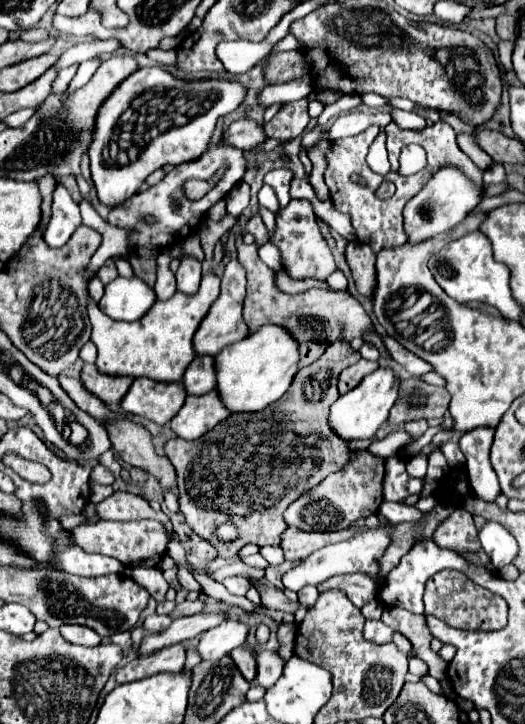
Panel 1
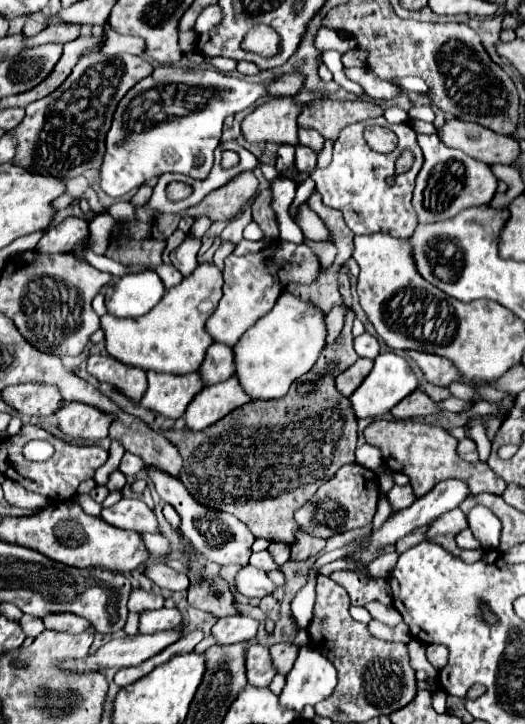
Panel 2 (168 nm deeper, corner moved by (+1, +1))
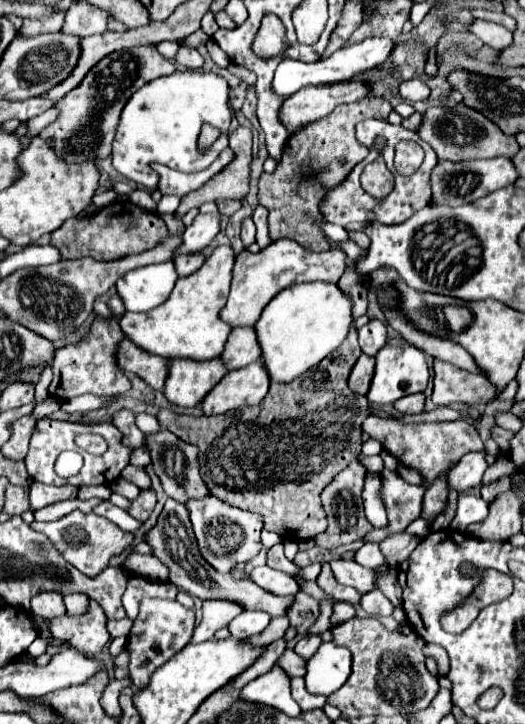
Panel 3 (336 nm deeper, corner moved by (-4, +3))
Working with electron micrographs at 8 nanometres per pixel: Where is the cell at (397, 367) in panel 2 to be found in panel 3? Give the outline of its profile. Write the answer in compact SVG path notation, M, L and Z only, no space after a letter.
M395 337L387 341L387 345L375 355L377 367L375 367L375 377L371 381L371 389L367 393L369 403L373 405L387 405L395 403L397 399L413 393L423 393L429 381L429 367L425 361L425 353L405 341L403 337Z

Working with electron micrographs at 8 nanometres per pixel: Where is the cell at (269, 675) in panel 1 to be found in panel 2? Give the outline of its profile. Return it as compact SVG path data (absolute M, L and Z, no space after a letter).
M278 643L278 645L270 647L270 659L272 659L276 671L282 675L286 675L286 671L292 669L296 655L298 655L298 647L292 643Z

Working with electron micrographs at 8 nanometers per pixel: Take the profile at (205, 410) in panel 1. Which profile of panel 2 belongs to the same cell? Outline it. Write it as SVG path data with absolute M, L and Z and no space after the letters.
M230 377L218 385L204 387L190 401L190 405L184 413L186 427L194 429L194 431L206 429L248 401L250 401L250 397L242 391L236 377Z

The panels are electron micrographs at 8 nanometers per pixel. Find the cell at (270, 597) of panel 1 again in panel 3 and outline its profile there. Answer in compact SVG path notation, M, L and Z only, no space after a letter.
M215 497L187 501L187 509L191 513L191 523L193 523L193 531L195 531L201 555L219 573L231 573L235 565L247 563L261 551L263 545L259 535L263 529L263 517L259 517L257 513L231 507Z

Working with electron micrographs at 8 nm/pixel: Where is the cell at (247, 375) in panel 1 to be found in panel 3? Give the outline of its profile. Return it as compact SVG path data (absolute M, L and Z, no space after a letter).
M309 281L283 289L255 323L265 367L273 381L289 383L335 351L353 323L353 299L337 283Z

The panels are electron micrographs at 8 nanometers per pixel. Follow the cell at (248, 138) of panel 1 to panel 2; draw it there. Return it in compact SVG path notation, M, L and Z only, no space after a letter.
M290 97L272 99L256 107L242 121L242 135L248 143L288 143L296 145L296 119L300 107Z

